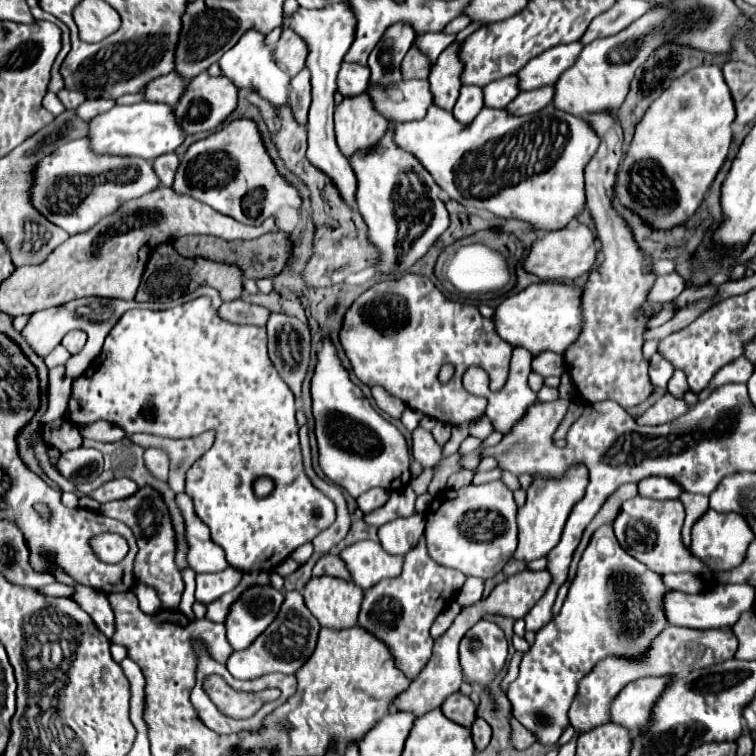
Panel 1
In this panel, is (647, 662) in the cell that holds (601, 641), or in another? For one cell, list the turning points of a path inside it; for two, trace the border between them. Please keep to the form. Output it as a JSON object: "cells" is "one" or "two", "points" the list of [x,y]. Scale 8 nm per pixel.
{"cells":"two","points":[[593,668],[598,661],[609,656],[640,656],[643,652],[647,651],[651,640],[654,640],[656,636]]}

